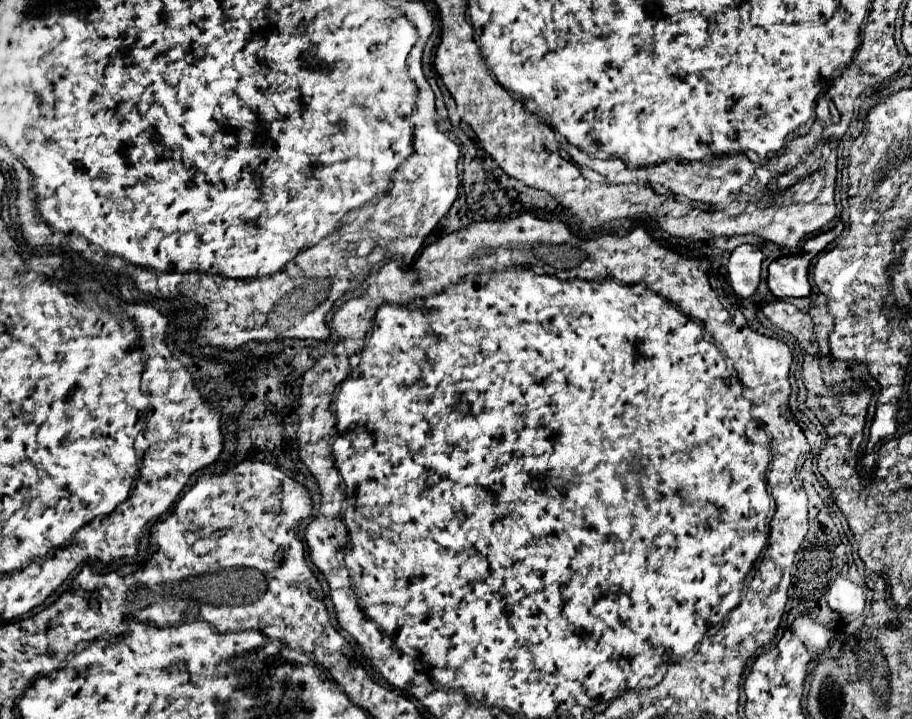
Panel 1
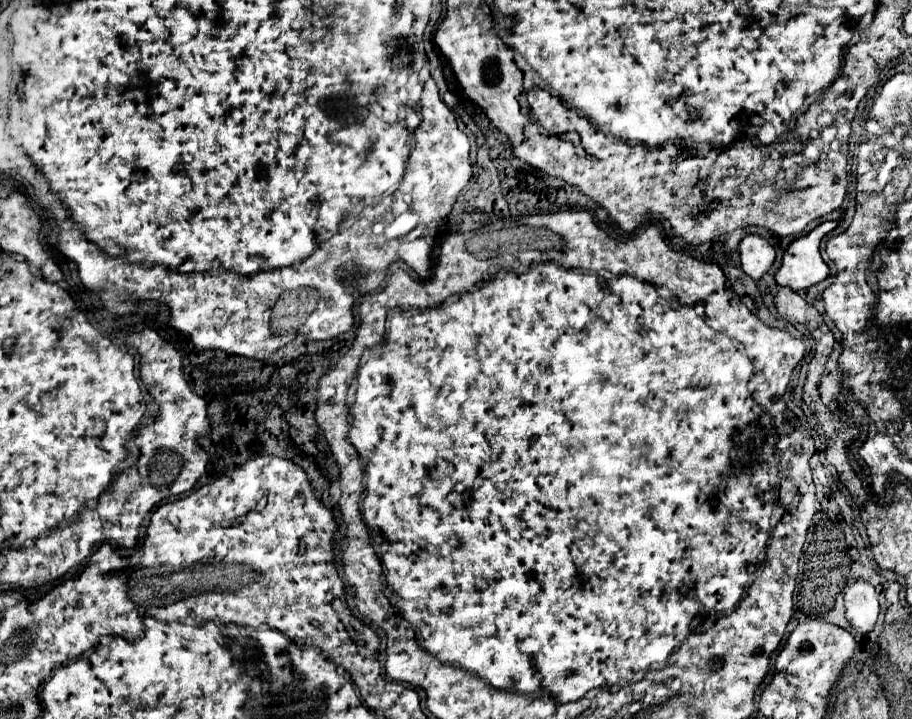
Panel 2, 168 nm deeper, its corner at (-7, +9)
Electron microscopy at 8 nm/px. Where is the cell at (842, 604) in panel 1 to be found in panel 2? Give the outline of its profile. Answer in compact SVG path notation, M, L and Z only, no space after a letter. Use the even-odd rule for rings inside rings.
M852 582L844 588L844 606L846 606L846 618L856 628L858 634L868 636L874 630L874 624L880 614L878 594L868 582Z

